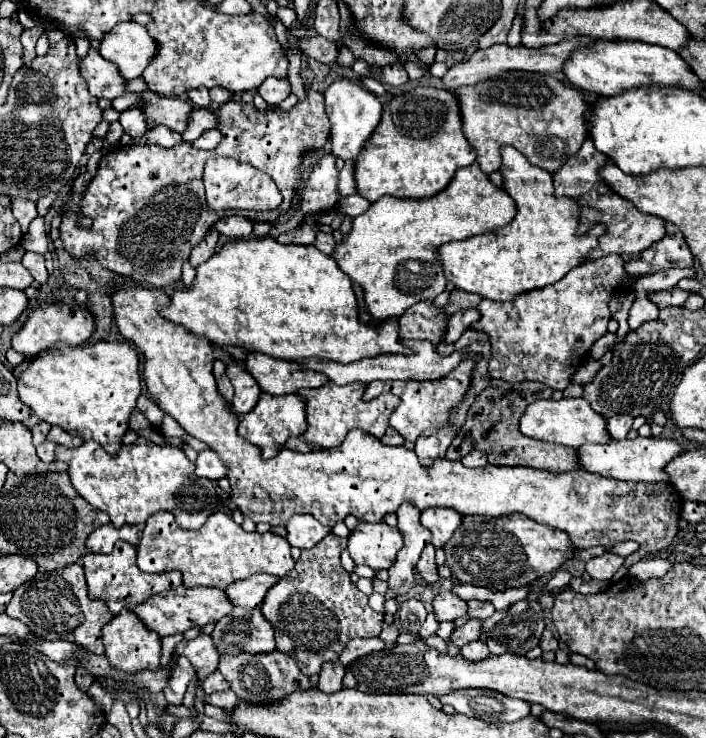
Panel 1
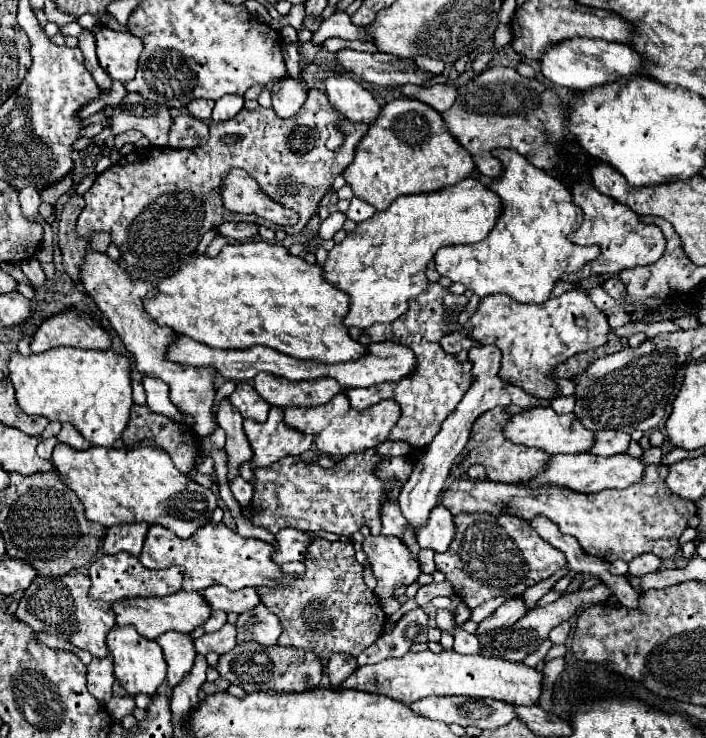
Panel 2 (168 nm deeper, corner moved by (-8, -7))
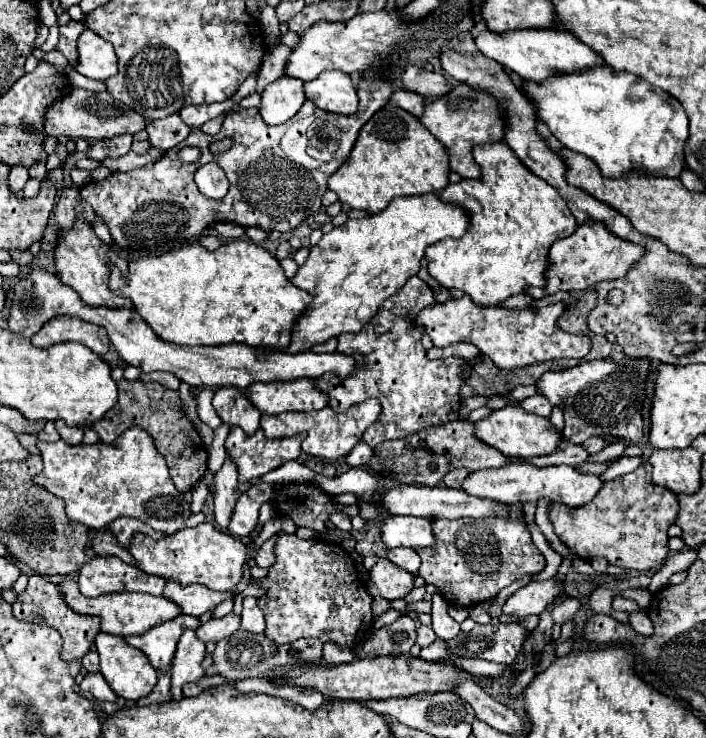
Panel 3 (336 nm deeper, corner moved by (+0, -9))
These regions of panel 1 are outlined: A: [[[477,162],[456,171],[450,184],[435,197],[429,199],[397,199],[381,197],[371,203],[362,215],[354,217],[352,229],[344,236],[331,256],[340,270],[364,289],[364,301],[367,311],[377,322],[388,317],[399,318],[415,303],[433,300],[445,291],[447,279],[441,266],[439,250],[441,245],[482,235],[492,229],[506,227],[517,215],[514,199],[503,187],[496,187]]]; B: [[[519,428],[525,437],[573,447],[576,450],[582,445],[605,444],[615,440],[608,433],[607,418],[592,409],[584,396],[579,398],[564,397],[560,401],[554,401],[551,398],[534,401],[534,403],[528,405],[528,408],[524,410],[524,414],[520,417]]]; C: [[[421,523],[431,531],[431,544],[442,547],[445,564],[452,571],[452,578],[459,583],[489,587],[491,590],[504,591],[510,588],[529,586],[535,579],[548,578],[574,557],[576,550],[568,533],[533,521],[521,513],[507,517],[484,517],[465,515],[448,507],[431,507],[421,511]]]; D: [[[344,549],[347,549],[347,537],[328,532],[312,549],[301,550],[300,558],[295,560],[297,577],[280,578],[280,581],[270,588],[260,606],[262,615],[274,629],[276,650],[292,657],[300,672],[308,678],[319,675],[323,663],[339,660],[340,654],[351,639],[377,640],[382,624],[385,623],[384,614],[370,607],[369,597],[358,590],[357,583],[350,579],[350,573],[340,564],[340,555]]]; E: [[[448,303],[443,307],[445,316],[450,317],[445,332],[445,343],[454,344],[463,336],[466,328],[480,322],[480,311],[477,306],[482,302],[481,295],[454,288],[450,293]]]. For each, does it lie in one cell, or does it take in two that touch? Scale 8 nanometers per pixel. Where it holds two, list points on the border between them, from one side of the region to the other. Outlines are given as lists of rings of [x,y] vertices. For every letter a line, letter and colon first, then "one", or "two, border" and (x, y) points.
A: one
B: one
C: two, border (463, 516), (461, 523), (443, 548)
D: one
E: two, border (476, 308), (468, 307), (458, 310), (449, 316)

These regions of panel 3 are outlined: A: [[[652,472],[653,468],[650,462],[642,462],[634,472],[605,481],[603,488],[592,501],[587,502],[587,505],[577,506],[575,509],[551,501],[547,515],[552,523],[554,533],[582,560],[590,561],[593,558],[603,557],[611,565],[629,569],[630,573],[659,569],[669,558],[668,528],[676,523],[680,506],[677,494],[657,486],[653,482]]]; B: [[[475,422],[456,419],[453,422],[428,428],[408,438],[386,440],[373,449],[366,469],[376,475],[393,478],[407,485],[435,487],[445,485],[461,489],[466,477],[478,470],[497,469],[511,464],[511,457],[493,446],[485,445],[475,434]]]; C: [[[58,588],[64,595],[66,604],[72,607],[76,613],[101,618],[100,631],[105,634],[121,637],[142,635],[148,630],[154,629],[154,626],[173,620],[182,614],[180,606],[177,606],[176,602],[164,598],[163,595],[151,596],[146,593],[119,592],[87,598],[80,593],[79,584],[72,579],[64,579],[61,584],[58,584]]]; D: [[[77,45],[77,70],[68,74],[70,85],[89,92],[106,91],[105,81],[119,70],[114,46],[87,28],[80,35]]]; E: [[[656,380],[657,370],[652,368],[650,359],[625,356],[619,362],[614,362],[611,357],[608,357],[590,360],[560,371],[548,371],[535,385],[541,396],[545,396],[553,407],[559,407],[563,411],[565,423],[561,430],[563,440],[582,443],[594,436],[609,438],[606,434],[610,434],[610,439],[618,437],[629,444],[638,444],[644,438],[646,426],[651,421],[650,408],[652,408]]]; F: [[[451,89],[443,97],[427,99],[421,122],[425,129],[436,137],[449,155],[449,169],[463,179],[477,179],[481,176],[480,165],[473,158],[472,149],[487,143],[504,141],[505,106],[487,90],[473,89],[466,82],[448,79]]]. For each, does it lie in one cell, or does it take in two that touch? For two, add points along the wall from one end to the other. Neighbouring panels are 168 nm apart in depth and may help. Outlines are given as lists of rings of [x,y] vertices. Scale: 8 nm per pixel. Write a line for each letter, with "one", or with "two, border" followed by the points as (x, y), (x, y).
A: one
B: two, border (470, 472), (464, 467), (455, 468), (442, 479), (443, 484)
C: one
D: two, border (76, 70), (87, 77), (104, 81)
E: one
F: one

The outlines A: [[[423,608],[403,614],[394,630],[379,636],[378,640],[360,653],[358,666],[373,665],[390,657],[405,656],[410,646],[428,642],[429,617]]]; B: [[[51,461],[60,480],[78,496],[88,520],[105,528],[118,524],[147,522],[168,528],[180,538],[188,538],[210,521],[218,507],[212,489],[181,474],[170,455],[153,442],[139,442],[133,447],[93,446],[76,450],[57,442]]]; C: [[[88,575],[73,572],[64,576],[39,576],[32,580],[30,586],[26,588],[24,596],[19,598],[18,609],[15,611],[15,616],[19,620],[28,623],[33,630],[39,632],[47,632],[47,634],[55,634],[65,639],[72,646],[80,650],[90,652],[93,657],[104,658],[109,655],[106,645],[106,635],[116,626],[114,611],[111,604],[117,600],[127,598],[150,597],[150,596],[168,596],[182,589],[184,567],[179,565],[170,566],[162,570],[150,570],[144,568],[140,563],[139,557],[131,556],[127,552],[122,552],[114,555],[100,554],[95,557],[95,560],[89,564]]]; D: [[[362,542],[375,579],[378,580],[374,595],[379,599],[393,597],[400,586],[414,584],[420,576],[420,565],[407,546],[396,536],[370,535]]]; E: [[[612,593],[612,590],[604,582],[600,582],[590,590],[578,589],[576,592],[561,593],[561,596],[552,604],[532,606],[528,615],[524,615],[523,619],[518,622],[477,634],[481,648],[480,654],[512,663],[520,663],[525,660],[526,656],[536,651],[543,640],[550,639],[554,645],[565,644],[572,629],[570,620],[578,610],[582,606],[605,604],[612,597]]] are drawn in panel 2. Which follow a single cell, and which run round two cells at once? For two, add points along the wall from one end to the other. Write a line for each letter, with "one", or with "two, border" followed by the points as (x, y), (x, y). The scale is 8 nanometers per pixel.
A: one
B: one
C: two, border (87, 575), (90, 581), (88, 593), (93, 598), (101, 599), (110, 605)
D: one
E: two, border (569, 620), (563, 619), (557, 624), (549, 632), (549, 638)

